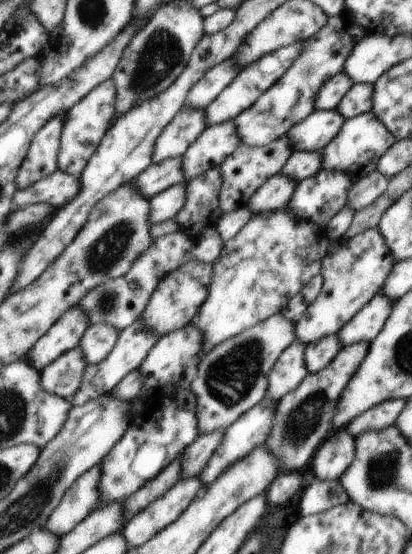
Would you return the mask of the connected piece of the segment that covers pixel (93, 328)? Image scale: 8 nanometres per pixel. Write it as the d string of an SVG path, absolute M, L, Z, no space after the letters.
M91 324L79 344L88 365L102 362L114 350L119 338L120 330L112 324Z

